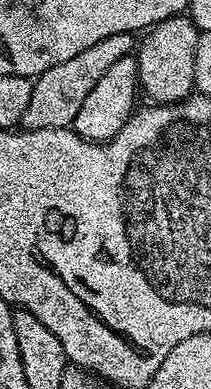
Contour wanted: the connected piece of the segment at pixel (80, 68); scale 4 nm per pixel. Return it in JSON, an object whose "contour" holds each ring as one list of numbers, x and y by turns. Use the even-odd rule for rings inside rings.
{"contour":[[115,34,106,40,98,40,91,48,78,52,71,60,63,64,54,64,54,68,46,68,46,72,37,74,30,92,30,105,22,115,20,126,26,130,42,132,46,128,71,127,74,116,78,116,86,96,94,89,94,84,102,80,106,68,114,64,114,60,129,57,137,49,138,38,136,34]]}

